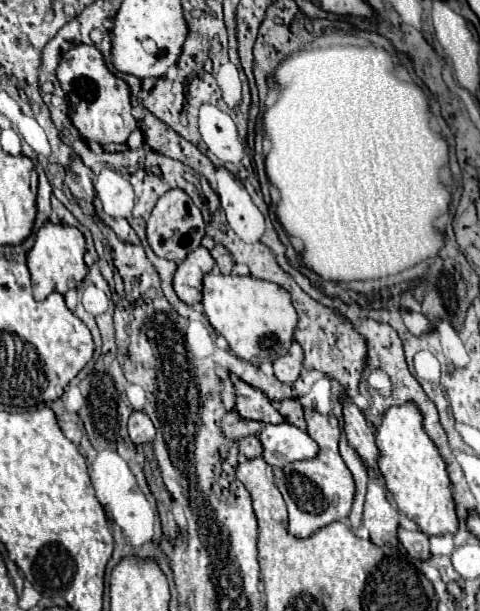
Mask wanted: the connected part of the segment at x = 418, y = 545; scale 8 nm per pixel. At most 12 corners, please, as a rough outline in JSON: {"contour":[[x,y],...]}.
{"contour":[[397,530],[411,558],[427,560],[429,538],[419,530]]}

